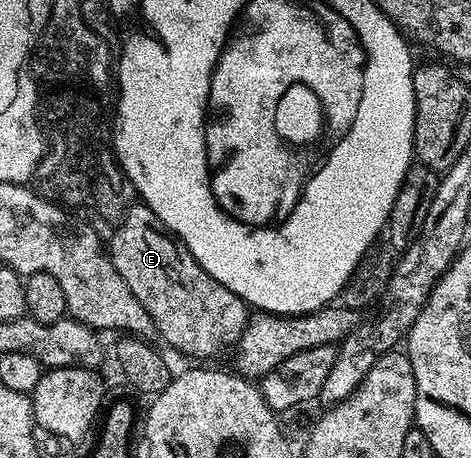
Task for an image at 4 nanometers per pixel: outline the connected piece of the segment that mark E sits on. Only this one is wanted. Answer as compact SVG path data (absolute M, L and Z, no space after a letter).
M133 203L128 208L120 224L115 226L110 242L110 256L118 274L122 275L135 299L138 299L138 303L156 324L159 339L173 345L178 352L185 353L188 357L208 357L227 345L235 346L243 335L250 316L249 306L196 262L191 251L165 229L149 205Z

